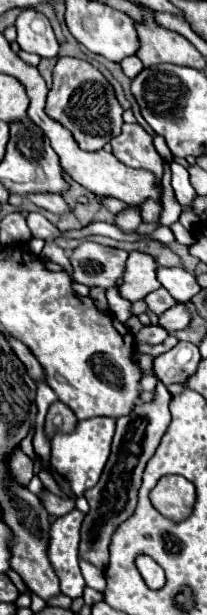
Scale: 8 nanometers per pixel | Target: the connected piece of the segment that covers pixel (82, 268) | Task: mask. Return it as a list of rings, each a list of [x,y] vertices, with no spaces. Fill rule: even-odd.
[[[82,242],[70,256],[74,280],[86,286],[112,288],[124,274],[128,252],[120,248],[102,246],[96,242]]]

